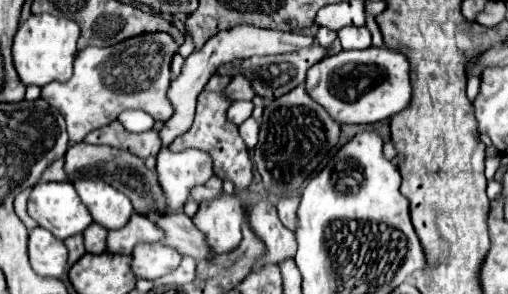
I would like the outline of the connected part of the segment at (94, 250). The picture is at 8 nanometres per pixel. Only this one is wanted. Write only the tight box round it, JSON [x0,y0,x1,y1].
[84,222,108,254]

